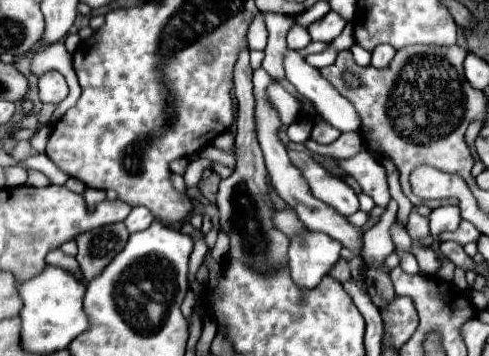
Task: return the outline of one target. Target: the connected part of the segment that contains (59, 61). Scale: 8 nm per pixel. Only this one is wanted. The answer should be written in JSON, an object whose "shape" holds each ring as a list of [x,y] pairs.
{"shape":[[[56,43],[50,48],[42,49],[35,53],[30,64],[30,71],[38,78],[50,69],[56,69],[66,78],[69,93],[67,97],[58,104],[57,109],[51,117],[51,124],[57,123],[62,116],[72,108],[81,96],[82,89],[73,68],[73,57],[64,43]]]}

